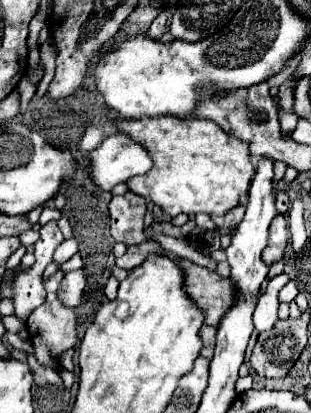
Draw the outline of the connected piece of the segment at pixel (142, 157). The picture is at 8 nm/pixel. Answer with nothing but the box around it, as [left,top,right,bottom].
[88,133,152,191]

